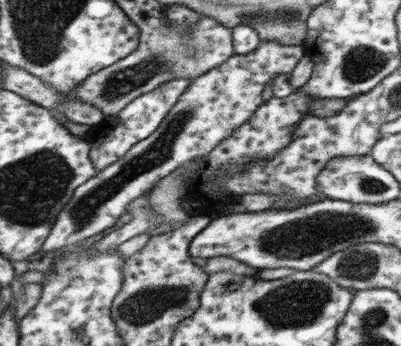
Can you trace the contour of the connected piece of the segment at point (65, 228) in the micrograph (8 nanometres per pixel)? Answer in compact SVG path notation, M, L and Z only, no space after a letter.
M276 40L260 41L255 50L244 55L234 54L195 77L147 138L136 142L122 158L75 188L73 198L59 212L50 234L38 248L39 258L115 226L129 204L163 176L196 156L206 155L243 124L263 102L260 95L263 86L274 74L284 74L288 81L292 68L303 55L302 45L282 45Z

